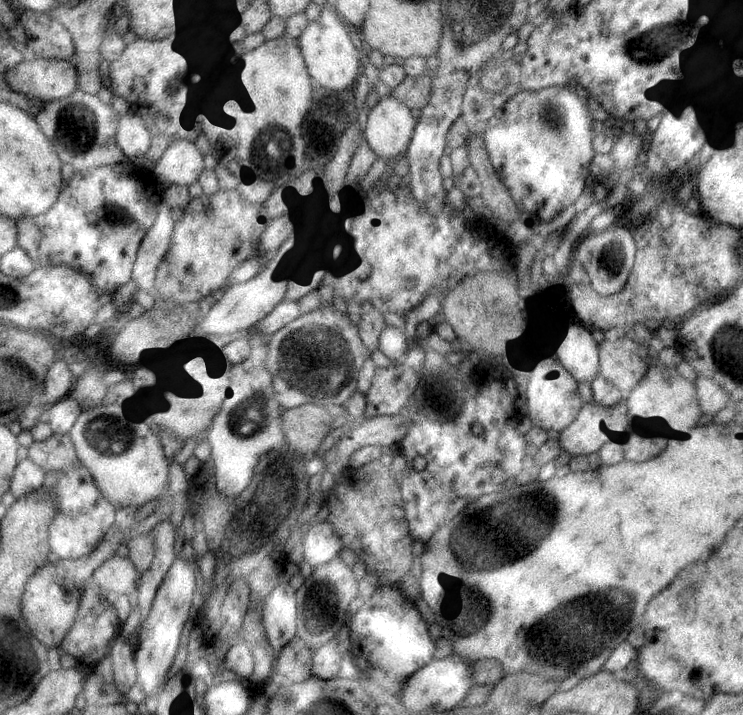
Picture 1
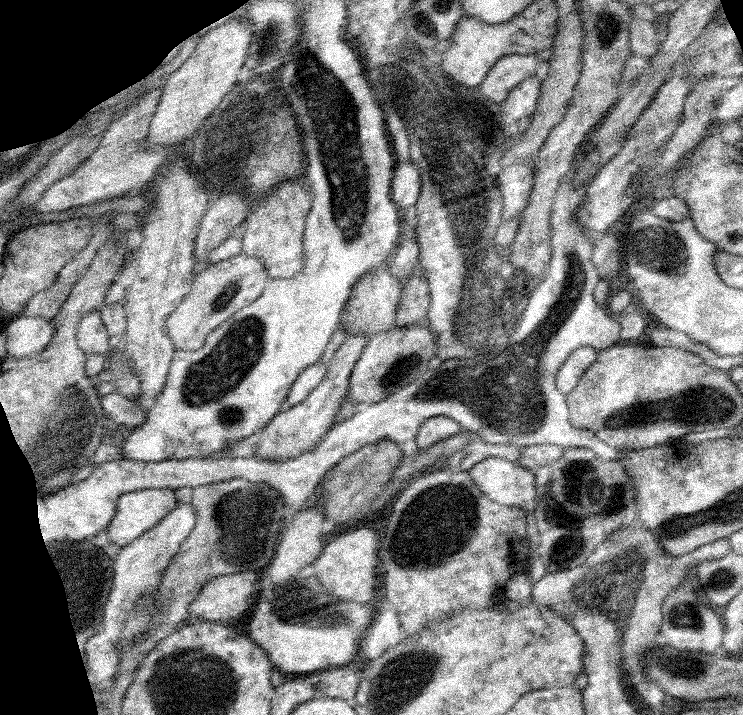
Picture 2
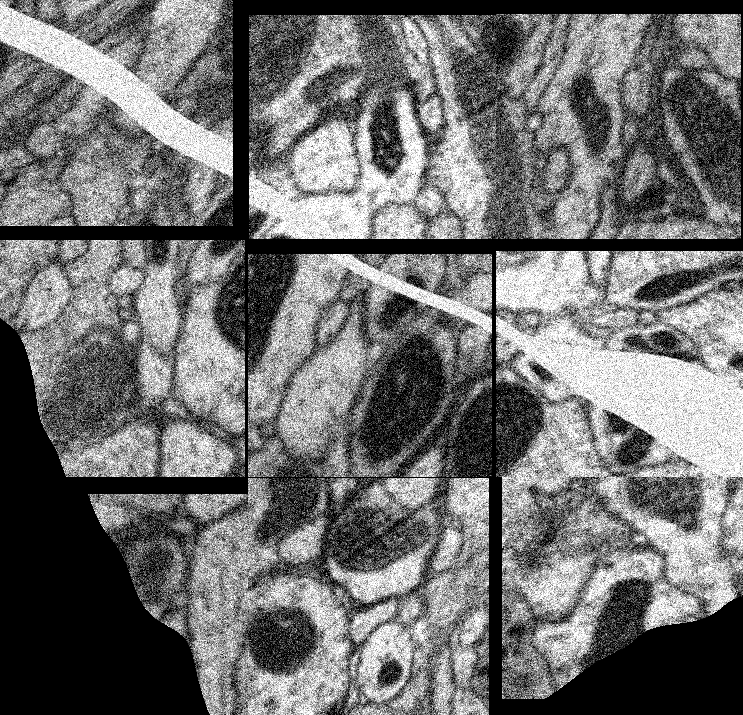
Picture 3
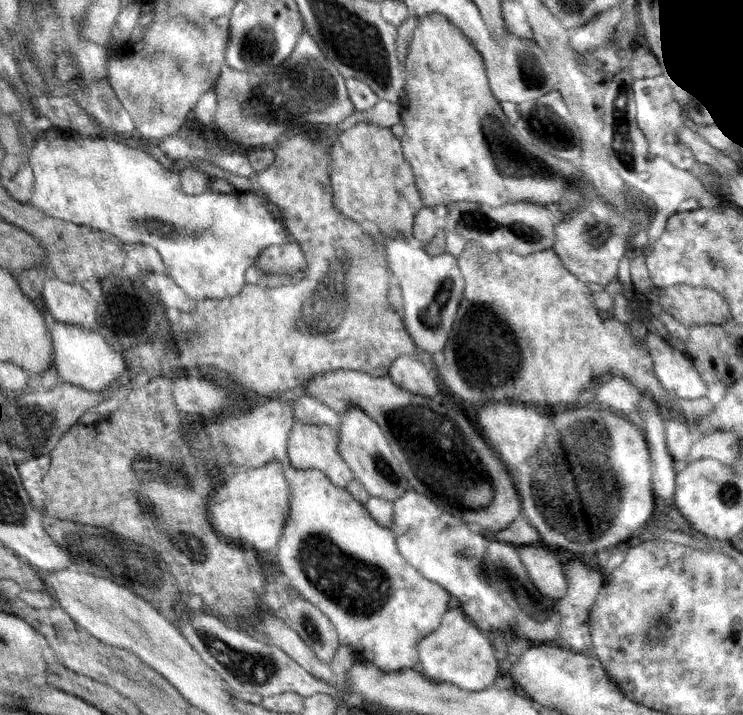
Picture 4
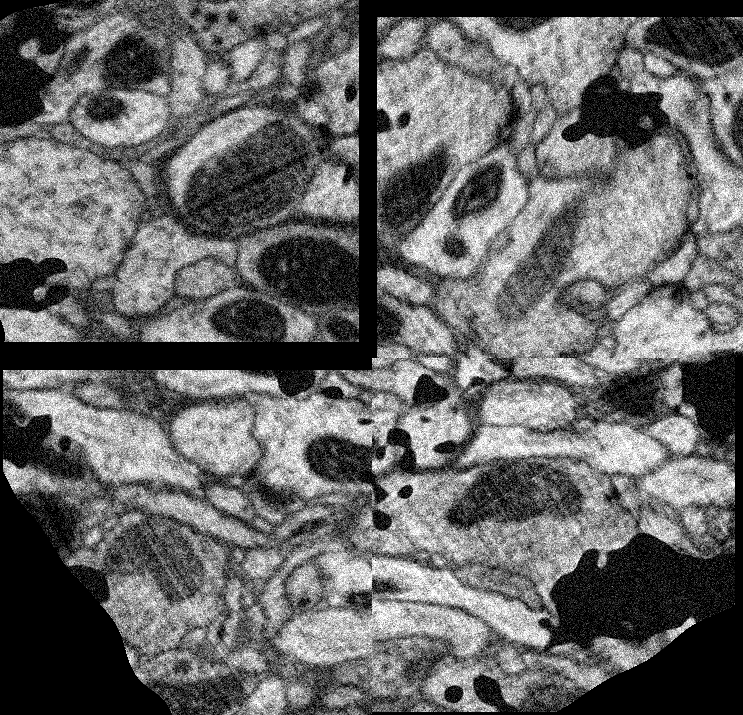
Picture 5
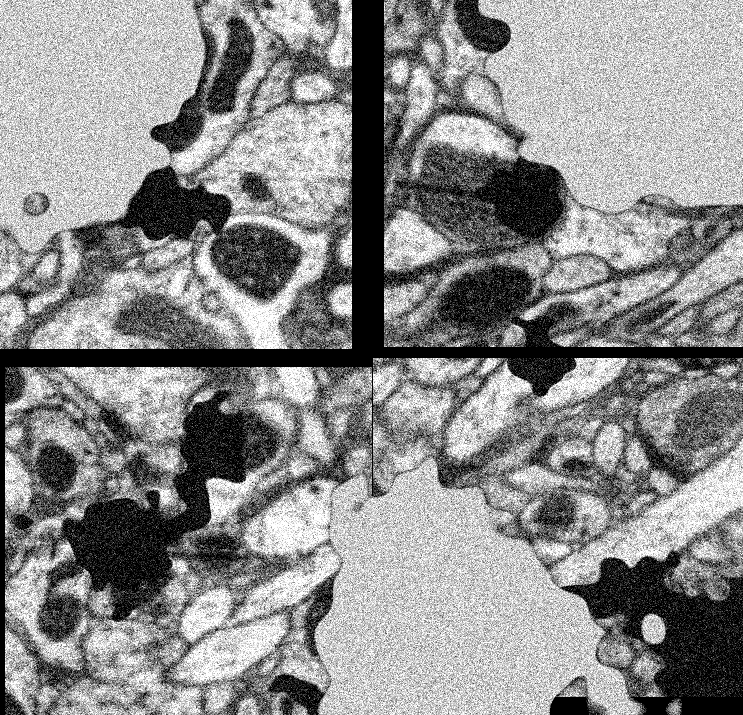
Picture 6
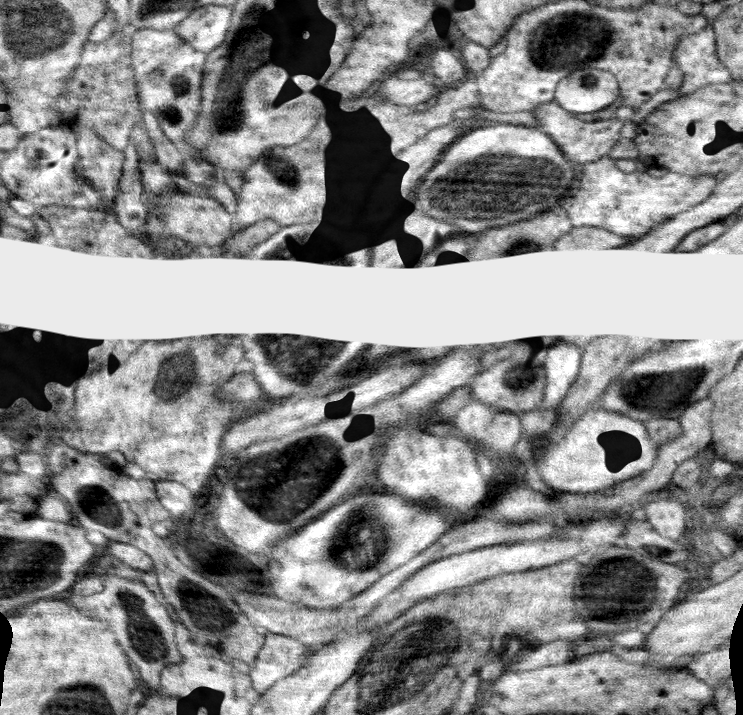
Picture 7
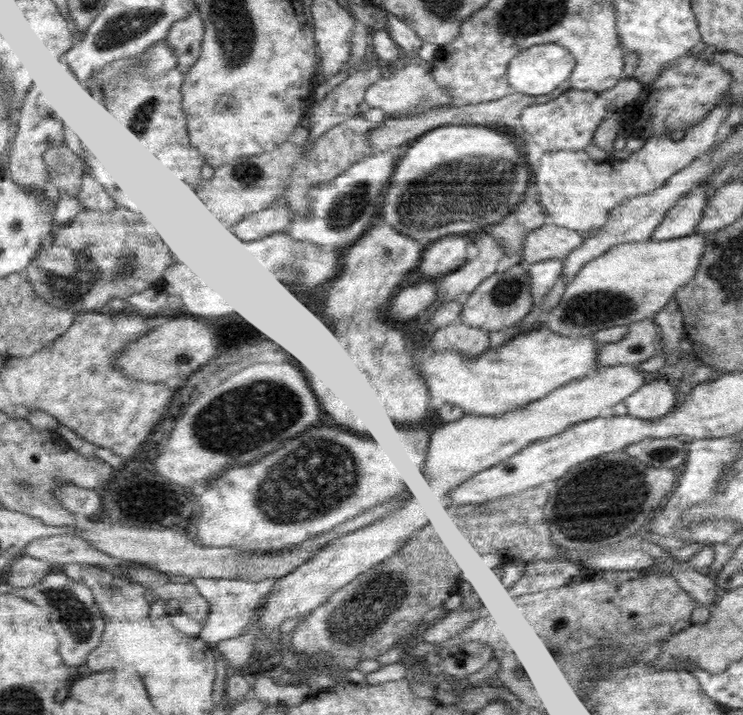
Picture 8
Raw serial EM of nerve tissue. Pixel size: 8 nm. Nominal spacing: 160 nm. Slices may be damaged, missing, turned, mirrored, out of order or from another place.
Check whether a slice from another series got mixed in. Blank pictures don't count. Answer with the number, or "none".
1

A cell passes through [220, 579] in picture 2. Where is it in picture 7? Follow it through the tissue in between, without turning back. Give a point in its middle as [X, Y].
[583, 242]

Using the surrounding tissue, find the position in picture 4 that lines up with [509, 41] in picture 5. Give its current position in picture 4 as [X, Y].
[507, 201]

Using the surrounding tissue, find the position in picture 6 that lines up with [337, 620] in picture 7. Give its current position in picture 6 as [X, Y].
[294, 564]

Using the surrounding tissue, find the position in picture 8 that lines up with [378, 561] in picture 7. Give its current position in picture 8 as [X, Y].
[338, 503]

